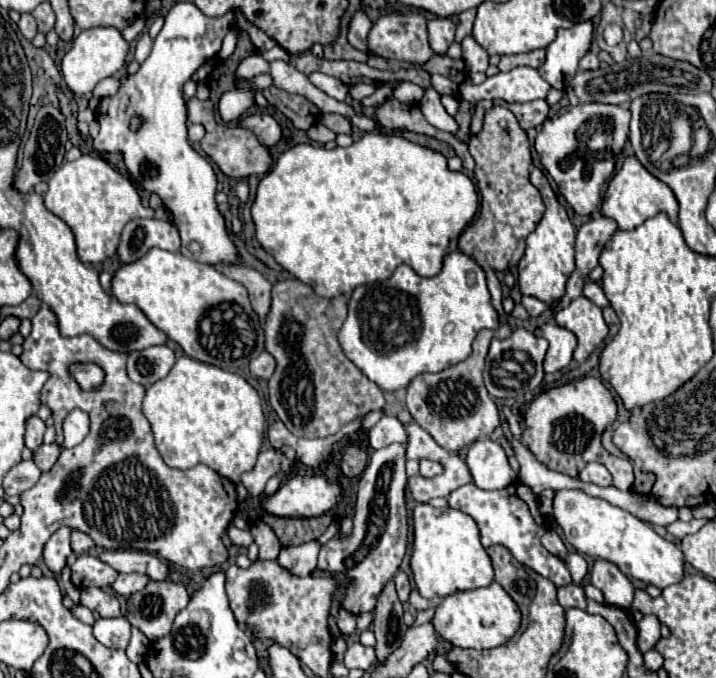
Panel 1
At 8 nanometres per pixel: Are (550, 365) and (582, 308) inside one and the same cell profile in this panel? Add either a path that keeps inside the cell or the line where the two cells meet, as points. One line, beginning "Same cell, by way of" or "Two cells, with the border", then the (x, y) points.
Two cells, with the border (554, 321), (560, 327), (572, 331), (577, 337), (578, 344), (573, 354), (574, 363)

